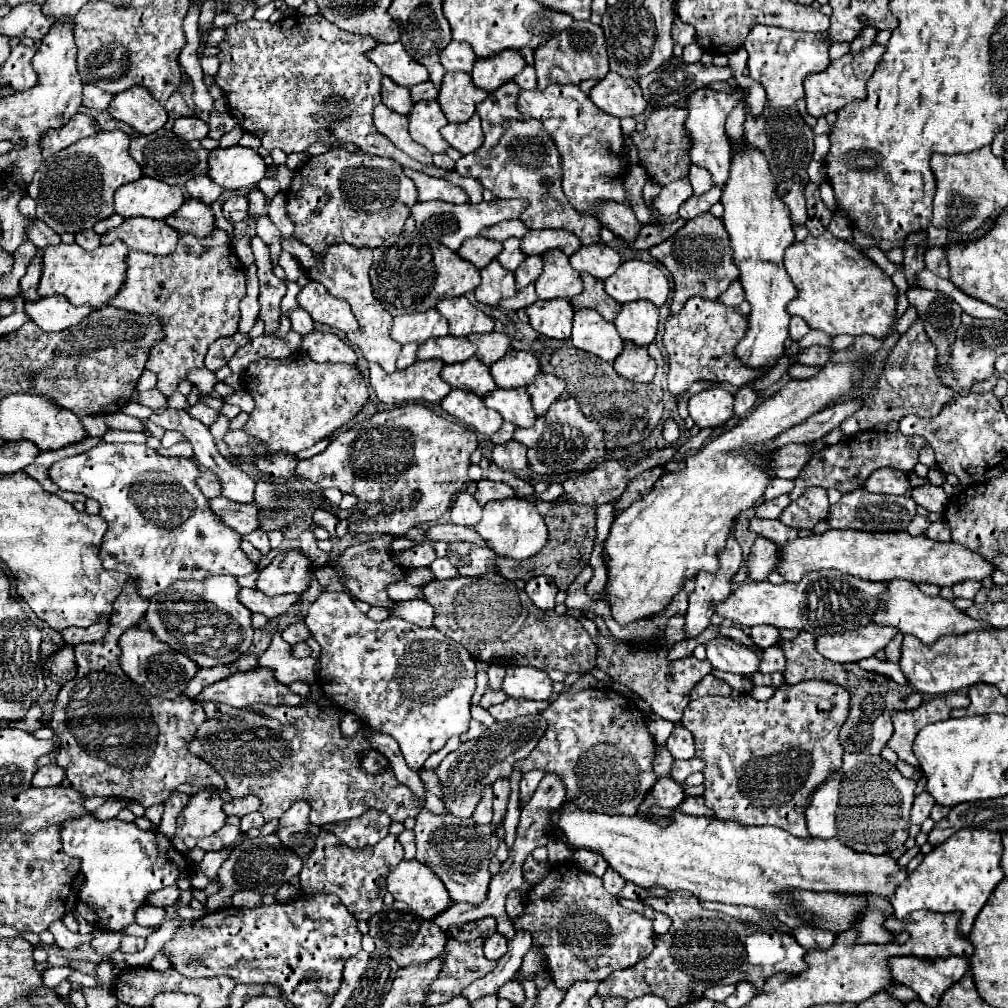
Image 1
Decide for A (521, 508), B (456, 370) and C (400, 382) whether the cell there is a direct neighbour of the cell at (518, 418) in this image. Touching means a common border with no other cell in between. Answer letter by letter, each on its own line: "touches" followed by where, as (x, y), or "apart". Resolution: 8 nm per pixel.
A: apart
B: touches (490, 392)
C: apart

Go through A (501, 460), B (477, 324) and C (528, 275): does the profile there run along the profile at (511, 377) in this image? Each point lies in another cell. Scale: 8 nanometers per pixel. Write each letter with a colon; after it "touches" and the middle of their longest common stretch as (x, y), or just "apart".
A: apart
B: apart
C: apart

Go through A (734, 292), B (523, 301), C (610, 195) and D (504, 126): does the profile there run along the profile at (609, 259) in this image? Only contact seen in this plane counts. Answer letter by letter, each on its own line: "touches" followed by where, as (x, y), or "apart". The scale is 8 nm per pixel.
A: apart
B: apart
C: apart
D: touches (591, 243)

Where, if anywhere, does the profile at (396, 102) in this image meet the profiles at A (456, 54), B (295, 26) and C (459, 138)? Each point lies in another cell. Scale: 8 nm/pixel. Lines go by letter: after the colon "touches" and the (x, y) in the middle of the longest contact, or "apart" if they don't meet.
A: apart
B: touches (380, 89)
C: apart

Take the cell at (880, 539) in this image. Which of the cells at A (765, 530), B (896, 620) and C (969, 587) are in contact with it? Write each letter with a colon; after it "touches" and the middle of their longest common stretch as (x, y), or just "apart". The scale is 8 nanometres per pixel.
A: touches (787, 543)
B: touches (903, 579)
C: touches (966, 580)

